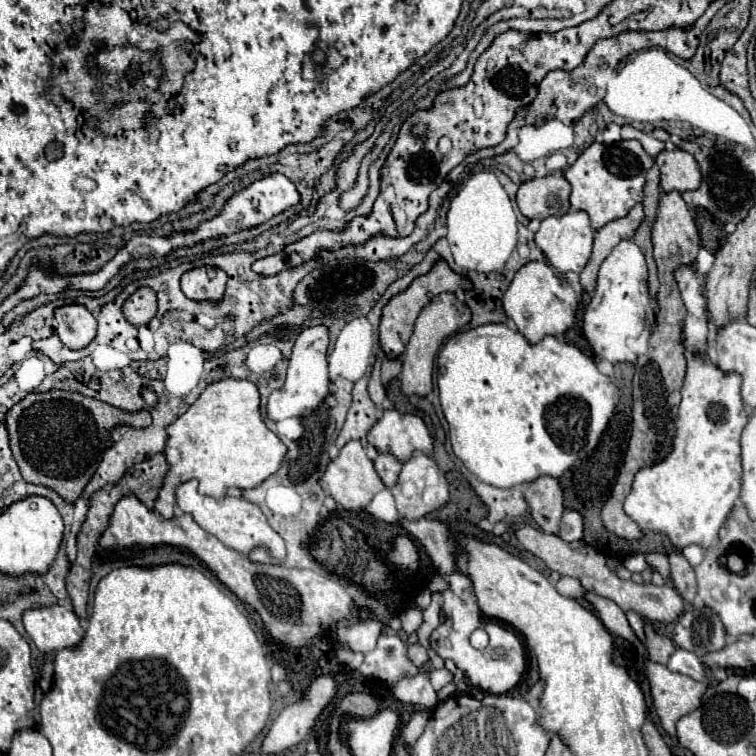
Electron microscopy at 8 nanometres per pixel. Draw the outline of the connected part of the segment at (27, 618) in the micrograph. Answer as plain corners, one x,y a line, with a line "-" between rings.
62,604
24,612
24,628
42,654
76,648
84,638
80,620
70,608

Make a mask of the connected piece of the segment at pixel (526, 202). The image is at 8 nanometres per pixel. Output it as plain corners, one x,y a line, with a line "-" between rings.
562,174
534,178
520,184
516,204
526,218
544,220
548,216
562,216
570,210
570,184

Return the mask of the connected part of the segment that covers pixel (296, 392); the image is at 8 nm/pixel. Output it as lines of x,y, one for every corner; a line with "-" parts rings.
324,326
304,328
294,344
290,364
288,364
288,376
282,386
282,390
274,390
268,398
268,416
278,422
292,416
308,416
312,414
324,398
330,394
330,378
328,378
328,330

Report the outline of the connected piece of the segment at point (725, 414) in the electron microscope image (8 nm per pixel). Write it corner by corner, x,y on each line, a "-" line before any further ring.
682,266
676,270
676,282
688,308
682,330
688,374
682,386
676,436
672,440
674,450
658,466
646,466
636,474
624,510
642,530
666,534
678,548
690,544
710,548
718,540
728,512
738,504
742,474
740,434
748,422
748,414
740,396
740,376
724,376
708,356
708,316
702,294
704,276
696,266

